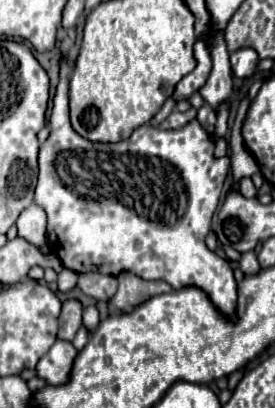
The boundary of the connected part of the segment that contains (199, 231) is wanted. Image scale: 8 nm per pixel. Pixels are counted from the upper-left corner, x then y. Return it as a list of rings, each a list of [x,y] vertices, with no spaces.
[[[64,59],[60,65],[60,83],[58,83],[58,91],[54,97],[54,109],[52,109],[52,117],[50,117],[50,137],[48,141],[40,147],[40,173],[38,173],[38,185],[36,185],[36,195],[34,195],[34,203],[40,205],[46,215],[48,215],[48,247],[50,253],[58,255],[60,261],[64,263],[64,267],[76,271],[76,273],[88,273],[88,271],[98,271],[102,275],[118,275],[122,271],[134,273],[142,279],[162,279],[166,283],[170,283],[174,289],[184,289],[184,287],[198,287],[202,289],[208,299],[214,303],[214,307],[228,319],[228,321],[236,321],[236,305],[238,305],[238,297],[236,297],[236,279],[232,273],[232,267],[228,265],[226,259],[218,257],[214,251],[210,251],[206,247],[206,235],[210,231],[210,223],[212,223],[212,215],[216,213],[216,207],[220,203],[220,195],[222,195],[222,187],[224,187],[224,179],[228,175],[230,169],[230,157],[222,157],[216,159],[214,157],[214,141],[212,137],[200,127],[200,123],[194,119],[190,121],[186,127],[182,129],[160,129],[160,127],[150,127],[150,125],[142,125],[138,127],[126,141],[118,141],[118,143],[92,143],[84,137],[80,137],[72,125],[70,125],[70,117],[68,117],[68,77],[70,77],[70,59]]]

